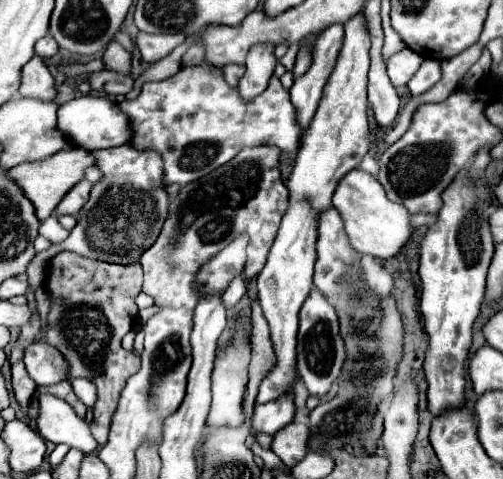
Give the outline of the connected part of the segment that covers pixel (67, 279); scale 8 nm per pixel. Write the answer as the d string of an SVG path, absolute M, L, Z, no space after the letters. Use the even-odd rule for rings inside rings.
M58 253L50 263L48 263L48 273L46 273L46 291L50 297L64 297L66 303L62 307L52 307L48 315L48 329L44 335L44 341L54 345L70 363L70 377L88 377L98 389L98 399L92 407L92 425L90 429L94 431L94 437L104 445L108 441L108 427L112 413L116 409L118 397L124 389L124 383L128 381L130 375L134 375L140 369L140 357L134 351L126 351L122 347L122 337L132 329L132 323L138 313L138 305L134 303L134 297L142 291L142 267L140 263L132 265L112 265L112 263L102 263L96 259L84 259L76 253Z

